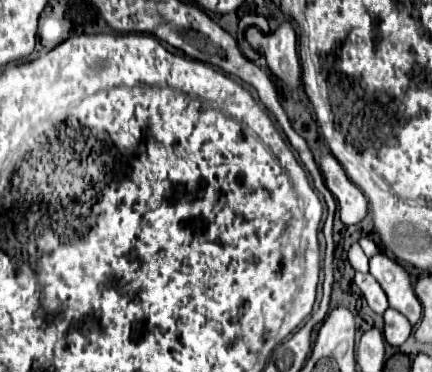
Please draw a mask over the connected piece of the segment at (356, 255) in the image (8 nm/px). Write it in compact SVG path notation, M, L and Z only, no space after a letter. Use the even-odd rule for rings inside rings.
M352 243L350 251L348 251L348 261L350 265L356 269L356 271L362 271L362 273L368 273L368 257L364 255L362 247L358 243Z

